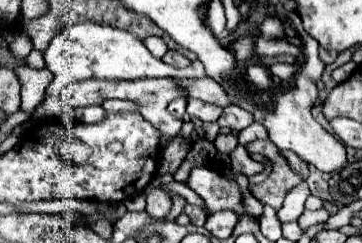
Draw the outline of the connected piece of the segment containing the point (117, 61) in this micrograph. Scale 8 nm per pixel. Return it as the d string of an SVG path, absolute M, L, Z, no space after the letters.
M72 23L66 29L62 29L44 51L46 67L52 71L54 79L50 87L46 89L46 97L56 95L62 87L74 81L86 81L86 79L100 79L100 81L134 81L134 79L146 79L146 77L178 77L178 79L196 79L204 77L206 71L199 60L195 60L186 69L174 69L166 65L164 61L156 59L142 41L138 41L132 33L114 29L110 25L100 23Z

